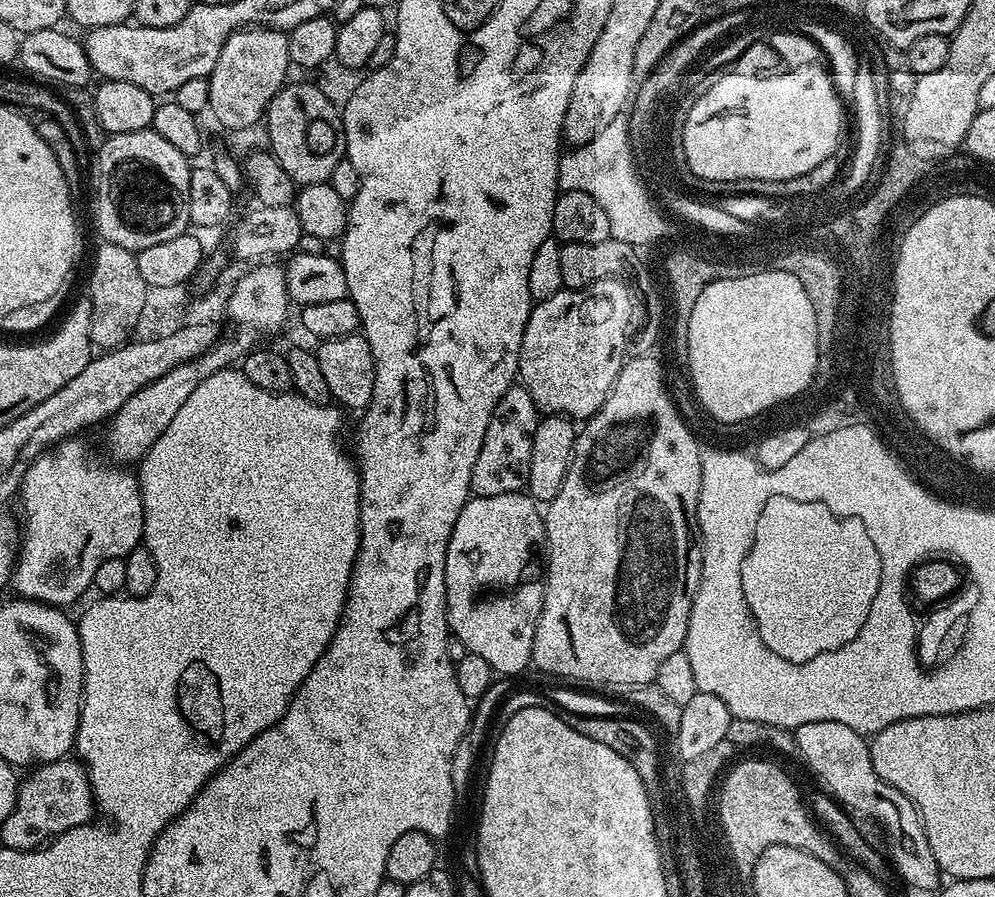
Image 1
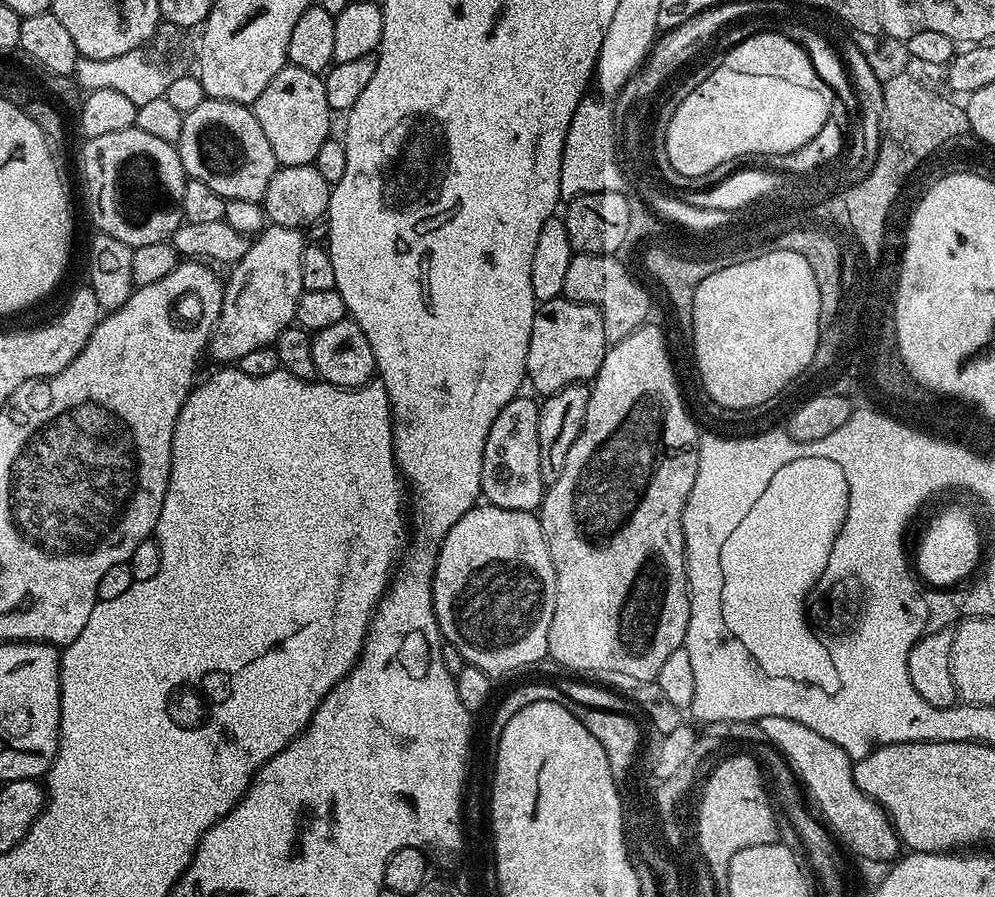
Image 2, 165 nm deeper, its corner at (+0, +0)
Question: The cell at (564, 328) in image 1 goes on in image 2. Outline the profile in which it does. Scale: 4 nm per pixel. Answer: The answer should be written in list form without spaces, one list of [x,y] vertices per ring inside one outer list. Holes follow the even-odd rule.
[[[563,298],[543,301],[536,309],[534,326],[530,330],[530,350],[526,354],[527,383],[530,388],[532,384],[533,393],[541,392],[544,398],[571,384],[588,384],[595,380],[609,347],[602,314],[594,306]]]

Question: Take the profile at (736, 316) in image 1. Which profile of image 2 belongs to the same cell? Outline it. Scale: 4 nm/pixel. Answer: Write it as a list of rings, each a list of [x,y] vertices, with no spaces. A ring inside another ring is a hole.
[[[794,250],[775,251],[770,256],[764,256],[764,259],[752,260],[752,264],[740,264],[740,268],[728,268],[726,272],[720,273],[720,277],[712,277],[711,280],[705,281],[705,289],[696,301],[695,314],[697,314],[697,345],[700,347],[701,369],[712,396],[722,404],[739,407],[759,403],[771,397],[773,393],[777,393],[777,389],[788,381],[788,377],[800,372],[812,355],[816,326],[819,324],[819,310],[818,281],[814,279],[814,270],[810,270],[810,262],[806,262],[806,258],[802,258],[802,254]]]

